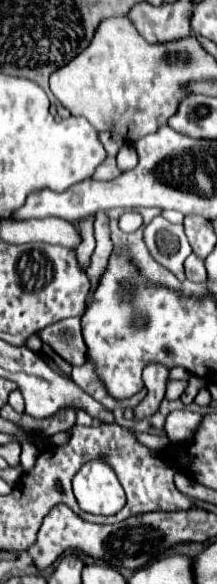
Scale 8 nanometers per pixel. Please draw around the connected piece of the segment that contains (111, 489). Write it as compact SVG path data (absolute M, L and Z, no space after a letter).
M103 460L83 464L73 478L73 492L81 510L91 514L115 514L126 504L123 487Z

